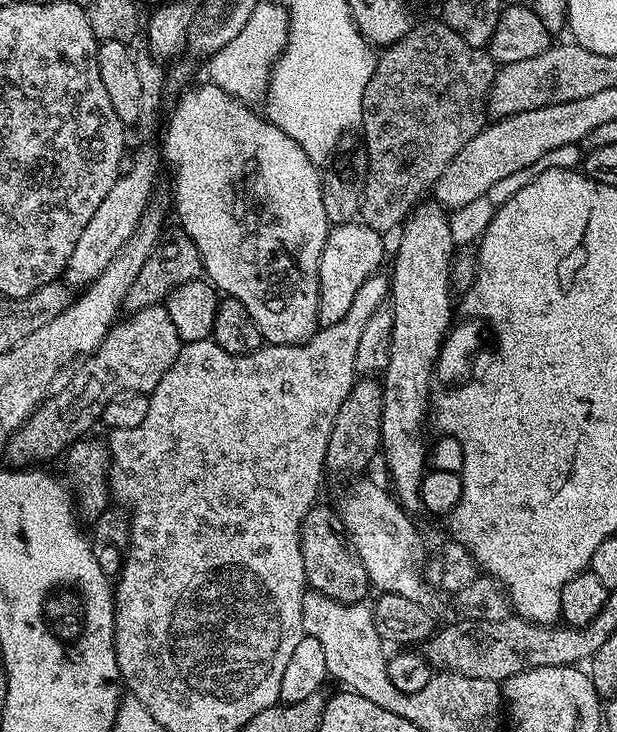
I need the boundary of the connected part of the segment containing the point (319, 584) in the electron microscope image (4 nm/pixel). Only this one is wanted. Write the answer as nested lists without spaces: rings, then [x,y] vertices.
[[[320,502],[311,508],[300,527],[300,545],[302,546],[304,578],[311,591],[321,592],[326,598],[343,604],[359,604],[365,599],[364,595],[370,592],[366,566],[362,566],[362,558],[358,558],[358,550],[354,550],[344,524],[340,521],[339,511],[335,507],[327,508],[323,502]]]

